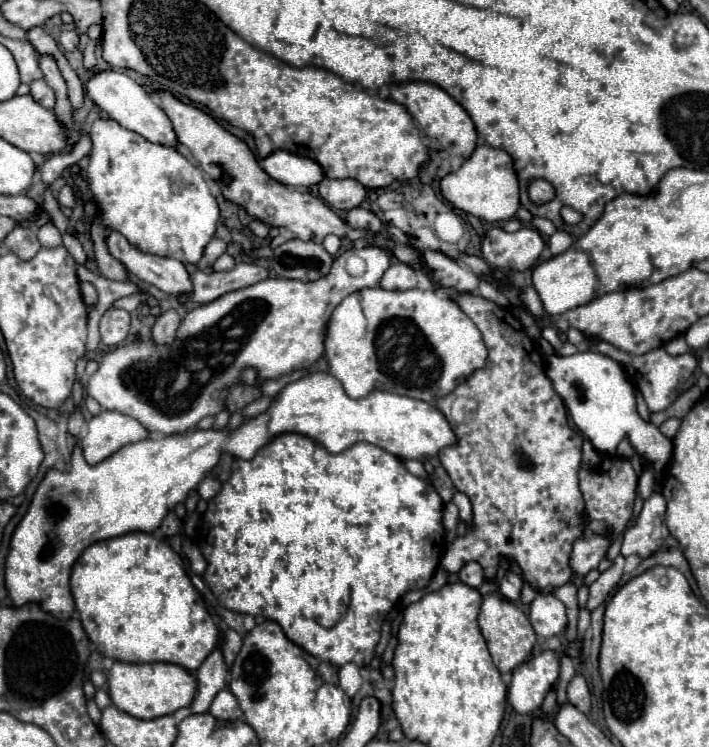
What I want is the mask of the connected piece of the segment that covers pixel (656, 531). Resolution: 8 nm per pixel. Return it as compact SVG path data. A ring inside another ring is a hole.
M654 493L650 499L644 501L644 509L636 525L624 533L624 557L634 553L640 557L648 557L662 545L662 541L670 534L664 523L665 512L666 501L660 493Z

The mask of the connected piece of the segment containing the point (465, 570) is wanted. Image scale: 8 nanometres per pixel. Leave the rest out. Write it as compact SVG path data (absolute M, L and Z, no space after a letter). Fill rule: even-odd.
M466 563L462 567L462 571L458 573L460 581L470 585L470 587L478 587L482 581L484 581L484 573L482 573L482 567L478 563Z

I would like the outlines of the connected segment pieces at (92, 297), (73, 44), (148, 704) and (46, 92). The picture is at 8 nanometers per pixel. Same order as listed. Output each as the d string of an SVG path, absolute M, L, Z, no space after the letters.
M82 282L80 285L80 291L86 305L94 305L94 303L96 303L96 297L98 297L98 295L96 295L94 285L89 282Z
M62 31L58 45L62 51L74 51L78 47L78 41L80 41L80 37L74 31Z
M116 661L108 677L108 693L112 697L112 703L138 719L156 719L162 715L170 715L182 707L190 707L196 691L198 681L192 675L192 671L174 663L132 665Z
M42 79L30 83L30 95L32 95L32 99L34 99L36 103L40 103L40 105L46 107L46 109L52 109L54 103L56 103L54 91L52 91Z

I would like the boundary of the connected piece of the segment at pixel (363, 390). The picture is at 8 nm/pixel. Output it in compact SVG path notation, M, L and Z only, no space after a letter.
M374 287L348 295L330 317L324 347L324 355L330 363L330 373L340 379L352 399L366 397L372 391L380 389L422 401L436 401L454 391L454 387L458 387L458 383L464 383L474 371L482 369L488 359L482 333L474 321L452 299L444 299L438 297L436 291L422 289L386 291L382 287Z

